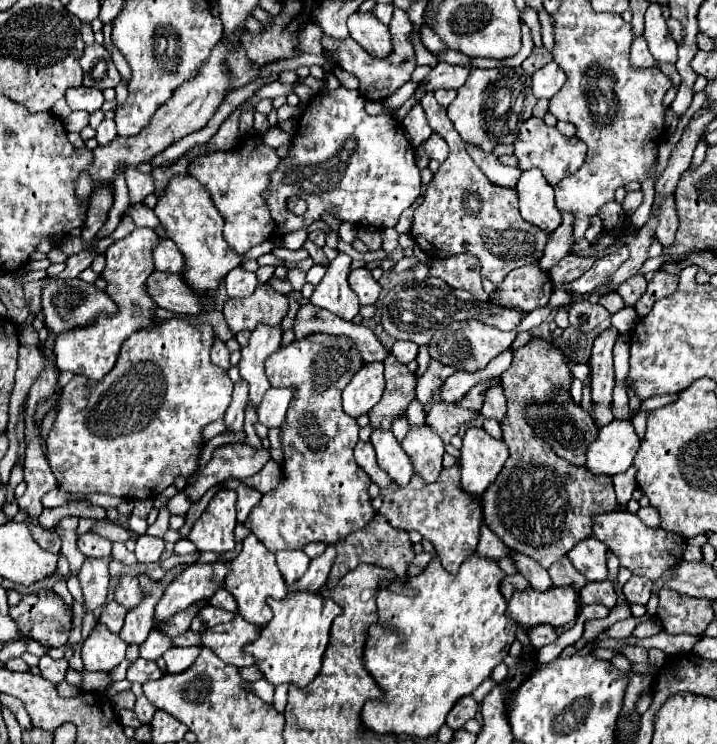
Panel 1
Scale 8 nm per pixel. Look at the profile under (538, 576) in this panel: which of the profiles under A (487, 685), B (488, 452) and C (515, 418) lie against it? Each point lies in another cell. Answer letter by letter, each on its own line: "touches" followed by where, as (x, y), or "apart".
A: apart
B: apart
C: touches (531, 558)

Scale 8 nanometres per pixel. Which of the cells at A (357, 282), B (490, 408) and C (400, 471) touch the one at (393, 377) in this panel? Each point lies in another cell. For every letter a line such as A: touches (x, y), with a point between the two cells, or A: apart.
A: apart
B: apart
C: touches (382, 428)

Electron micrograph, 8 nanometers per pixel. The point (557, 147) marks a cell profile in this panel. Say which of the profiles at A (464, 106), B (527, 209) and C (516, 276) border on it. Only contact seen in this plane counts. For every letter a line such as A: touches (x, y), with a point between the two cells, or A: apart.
A: touches (519, 128)
B: touches (542, 173)
C: apart

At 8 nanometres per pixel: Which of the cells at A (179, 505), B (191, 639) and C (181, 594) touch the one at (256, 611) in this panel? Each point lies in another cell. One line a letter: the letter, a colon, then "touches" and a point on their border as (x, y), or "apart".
A: apart
B: apart
C: touches (226, 574)

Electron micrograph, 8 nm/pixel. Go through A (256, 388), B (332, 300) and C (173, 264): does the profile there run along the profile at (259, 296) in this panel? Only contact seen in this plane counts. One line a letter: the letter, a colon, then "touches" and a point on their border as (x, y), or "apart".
A: touches (264, 324)
B: apart
C: apart

